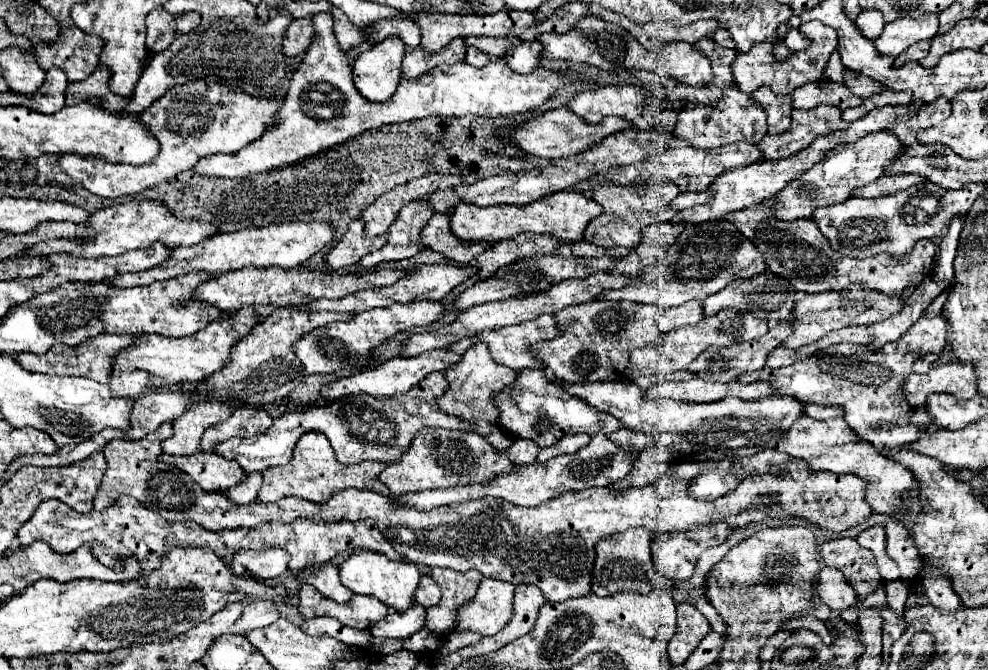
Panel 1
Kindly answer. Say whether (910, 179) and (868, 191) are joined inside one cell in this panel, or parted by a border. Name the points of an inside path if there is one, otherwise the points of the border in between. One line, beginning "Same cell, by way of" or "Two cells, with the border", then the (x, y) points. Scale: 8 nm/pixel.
Same cell, by way of (898, 184)

